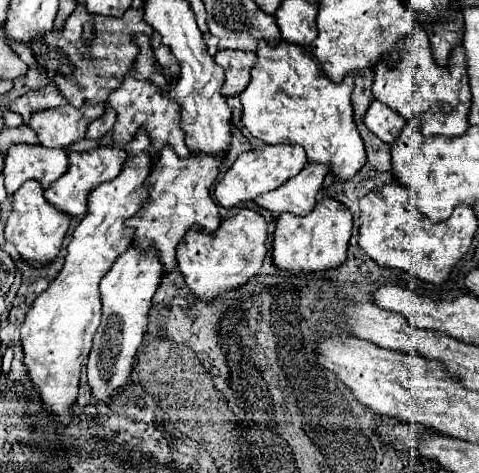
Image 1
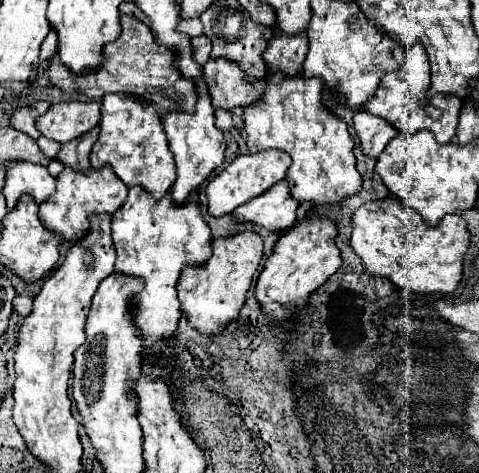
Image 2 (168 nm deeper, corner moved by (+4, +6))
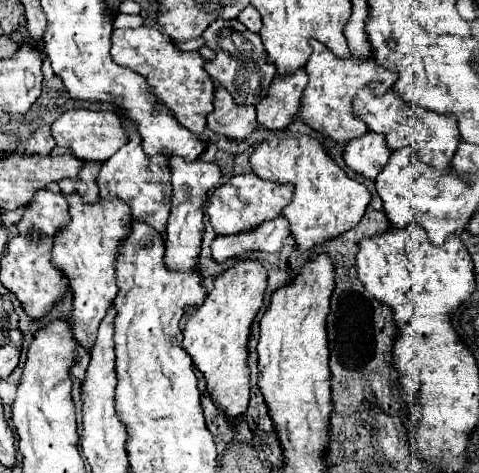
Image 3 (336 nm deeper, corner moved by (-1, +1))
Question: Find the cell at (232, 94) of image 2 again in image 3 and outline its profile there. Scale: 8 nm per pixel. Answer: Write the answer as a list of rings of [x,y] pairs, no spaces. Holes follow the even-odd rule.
[[[218,84],[214,90],[214,110],[208,116],[208,126],[222,136],[244,140],[258,126],[256,108],[236,104],[232,94]]]

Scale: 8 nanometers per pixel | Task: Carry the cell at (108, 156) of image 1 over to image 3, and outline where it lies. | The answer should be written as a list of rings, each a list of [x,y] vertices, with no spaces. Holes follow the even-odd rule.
[[[64,194],[68,202],[70,222],[62,226],[54,236],[52,262],[64,272],[72,290],[74,290],[74,312],[72,312],[72,330],[78,342],[90,350],[96,338],[98,324],[102,322],[106,308],[116,298],[116,280],[114,280],[114,262],[118,254],[118,242],[130,234],[130,206],[120,198],[110,202],[98,200],[86,204],[80,194]]]

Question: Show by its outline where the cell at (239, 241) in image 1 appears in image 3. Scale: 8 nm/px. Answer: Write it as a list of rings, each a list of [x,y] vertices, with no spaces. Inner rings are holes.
[[[238,258],[232,268],[224,270],[220,276],[216,276],[214,288],[206,296],[206,300],[200,306],[190,306],[186,310],[186,314],[184,314],[184,318],[182,318],[182,334],[184,334],[182,346],[192,356],[194,366],[204,374],[204,378],[208,382],[208,390],[210,390],[214,402],[220,408],[224,408],[228,416],[242,414],[246,410],[246,406],[248,406],[250,372],[248,372],[248,366],[246,366],[246,358],[248,358],[246,344],[248,344],[250,324],[252,324],[254,316],[258,314],[258,310],[262,306],[264,290],[266,290],[266,268],[258,260]]]

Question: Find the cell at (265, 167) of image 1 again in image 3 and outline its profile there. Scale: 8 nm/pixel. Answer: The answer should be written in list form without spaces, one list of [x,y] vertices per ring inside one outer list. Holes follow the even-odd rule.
[[[252,172],[232,176],[226,184],[218,186],[208,200],[210,224],[218,236],[250,230],[250,228],[258,226],[260,222],[278,216],[278,212],[282,212],[282,208],[290,202],[292,190],[294,190],[292,184],[280,184],[280,182],[264,180]]]

